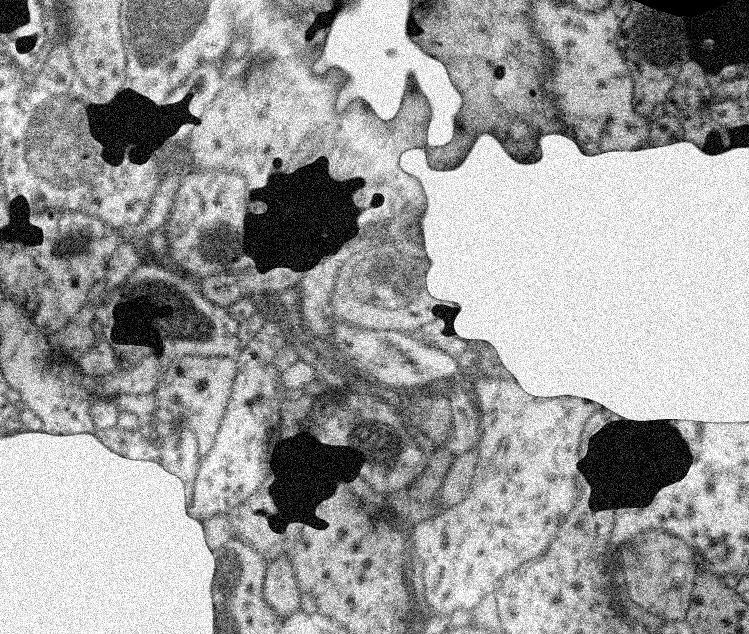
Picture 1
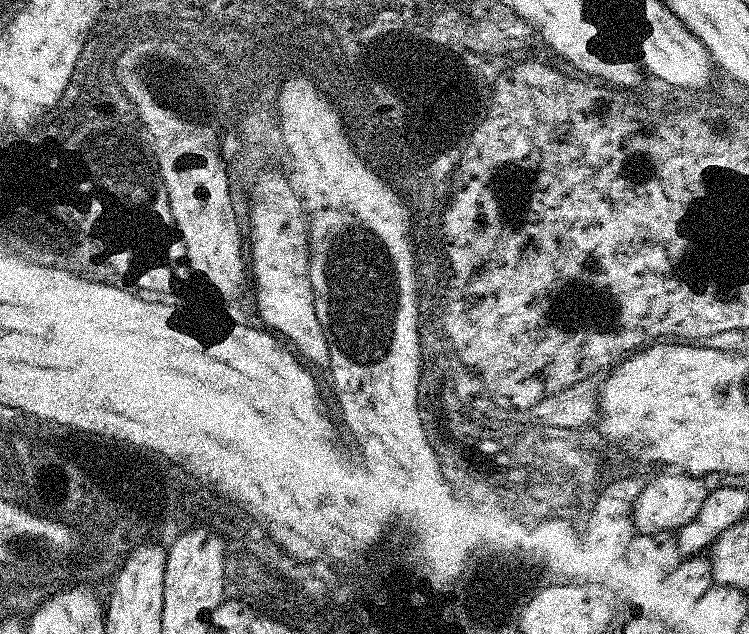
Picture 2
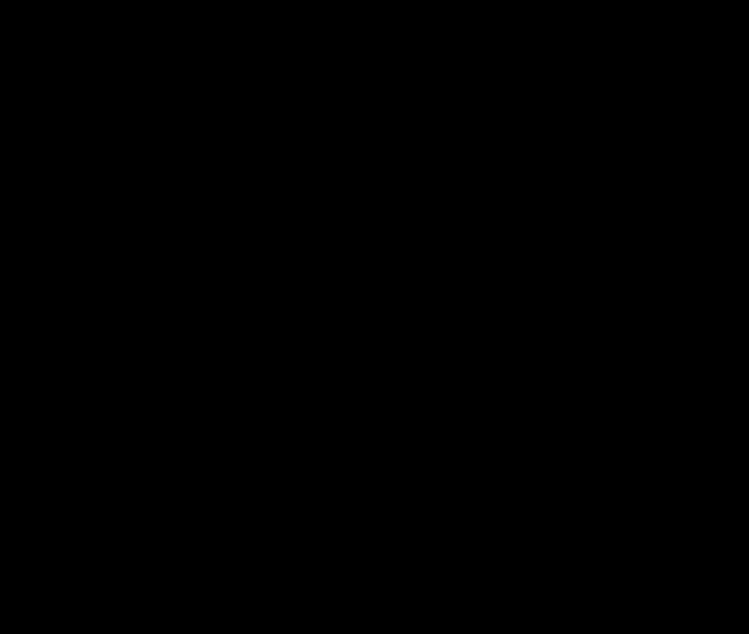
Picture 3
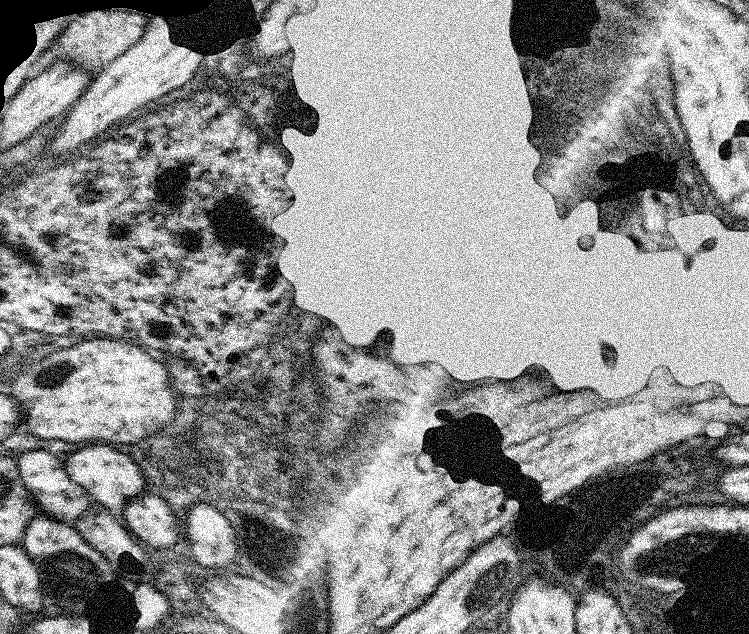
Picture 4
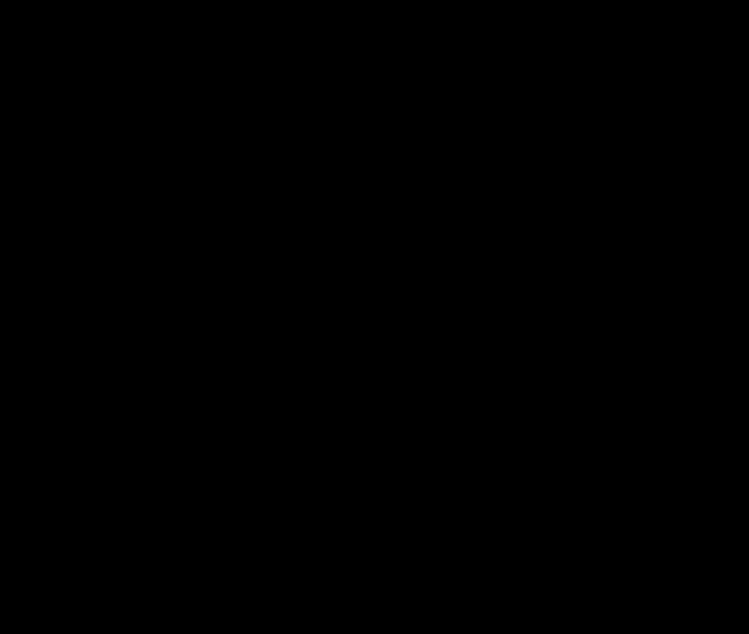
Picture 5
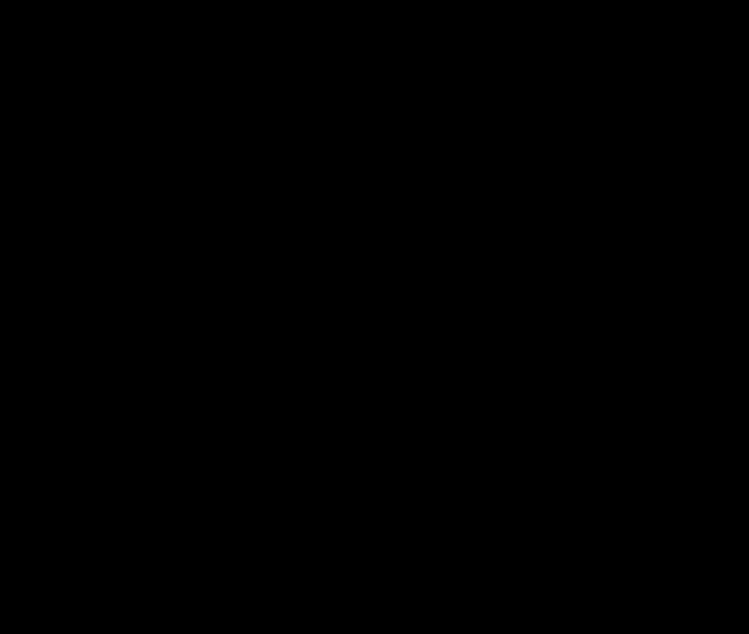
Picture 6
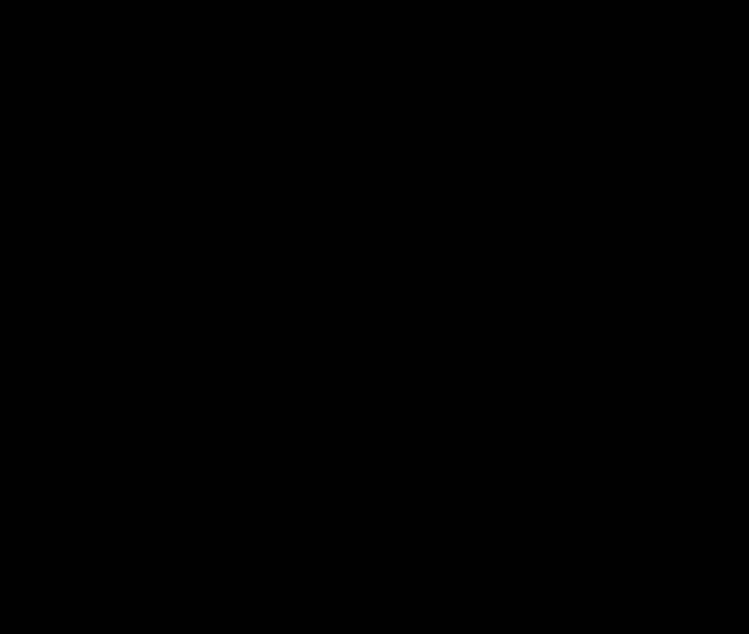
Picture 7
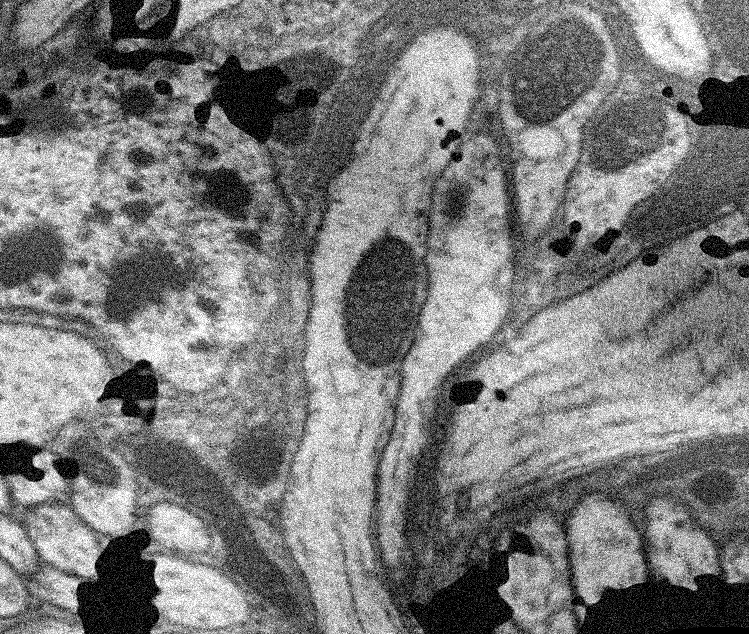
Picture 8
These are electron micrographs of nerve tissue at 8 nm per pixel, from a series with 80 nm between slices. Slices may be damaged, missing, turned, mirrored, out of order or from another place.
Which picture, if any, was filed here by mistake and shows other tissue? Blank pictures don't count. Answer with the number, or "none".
1

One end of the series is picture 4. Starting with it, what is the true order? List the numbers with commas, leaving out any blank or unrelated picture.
4, 2, 8

